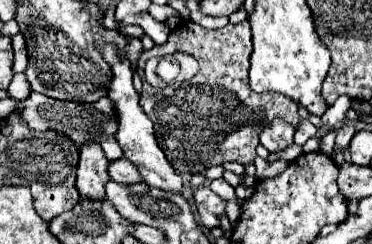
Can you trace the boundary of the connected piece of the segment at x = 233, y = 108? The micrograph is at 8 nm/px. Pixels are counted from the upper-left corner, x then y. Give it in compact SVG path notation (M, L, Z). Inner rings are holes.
M183 21L179 27L175 27L169 35L169 41L165 45L157 45L153 49L153 55L163 53L189 53L199 61L199 71L195 77L183 83L169 83L165 89L153 87L147 81L143 81L143 89L139 93L141 107L147 113L147 117L155 125L155 137L159 141L159 147L171 161L173 169L179 173L201 173L213 165L223 165L227 161L249 165L255 161L255 147L259 145L259 133L275 119L281 117L293 127L299 125L299 105L293 99L287 99L281 93L255 93L251 91L247 79L249 79L249 57L251 57L251 25L247 21L239 25L227 25L223 29L203 29L201 25L193 21Z

